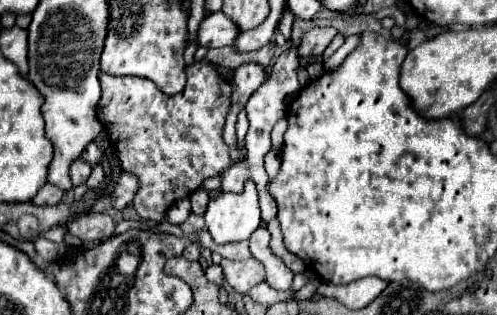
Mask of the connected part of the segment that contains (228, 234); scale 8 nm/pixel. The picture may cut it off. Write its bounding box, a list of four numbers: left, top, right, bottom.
[204,181,260,243]

